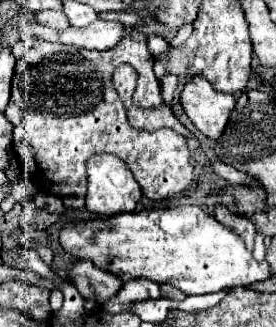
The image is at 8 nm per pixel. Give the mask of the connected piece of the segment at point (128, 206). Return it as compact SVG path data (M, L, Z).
M97 154L87 162L87 196L85 196L85 208L95 214L119 214L119 212L133 212L137 202L141 200L141 188L137 180L133 178L131 170L125 162L111 154Z

